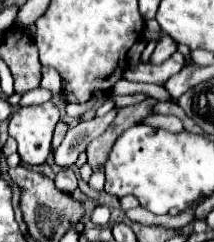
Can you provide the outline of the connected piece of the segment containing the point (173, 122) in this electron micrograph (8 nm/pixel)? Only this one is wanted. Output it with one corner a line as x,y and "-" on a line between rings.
148,115
142,123
148,123
152,127
162,127
162,129
168,129
168,131
184,131
182,121
174,115

